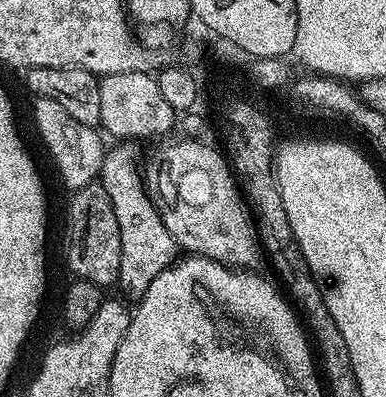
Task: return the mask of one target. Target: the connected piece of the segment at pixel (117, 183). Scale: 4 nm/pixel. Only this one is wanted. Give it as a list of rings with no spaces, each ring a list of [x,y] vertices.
[[[110,147],[105,153],[105,161],[101,167],[99,182],[107,190],[107,198],[111,198],[111,206],[115,210],[115,222],[119,222],[119,238],[121,239],[121,265],[119,266],[119,288],[130,292],[133,298],[151,286],[151,282],[178,259],[179,249],[175,238],[167,234],[167,226],[163,226],[161,213],[147,191],[139,160],[133,157],[132,147]]]

